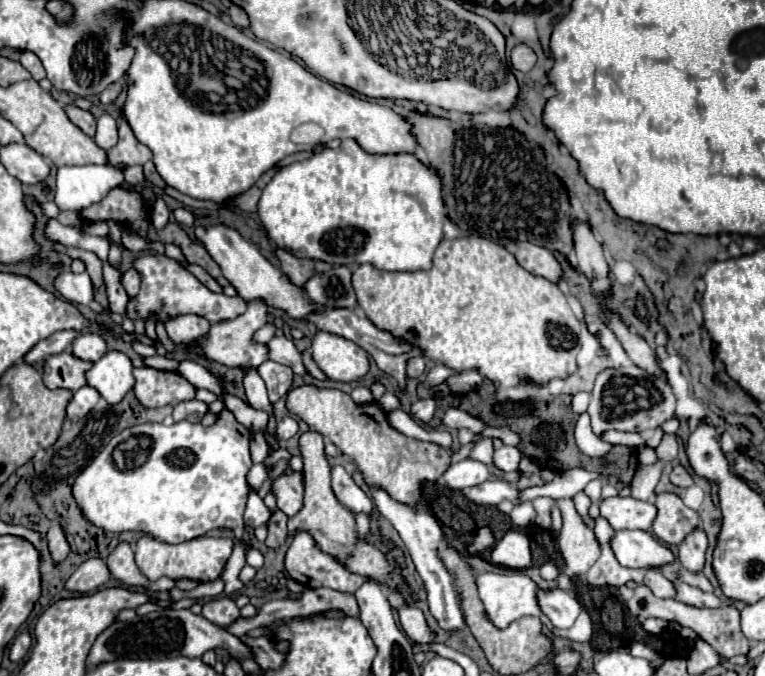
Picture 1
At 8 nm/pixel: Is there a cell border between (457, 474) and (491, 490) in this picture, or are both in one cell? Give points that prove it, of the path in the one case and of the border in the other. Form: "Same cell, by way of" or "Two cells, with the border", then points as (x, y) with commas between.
Two cells, with the border (463, 492), (466, 489), (471, 489), (472, 487), (481, 485), (482, 483), (491, 480), (494, 476)

